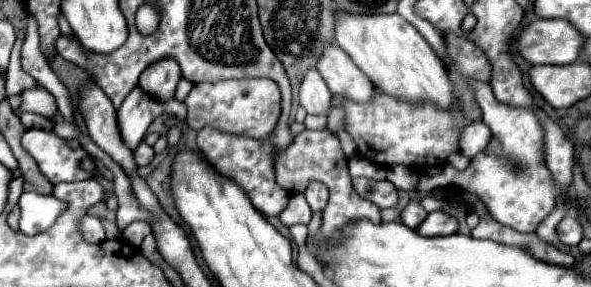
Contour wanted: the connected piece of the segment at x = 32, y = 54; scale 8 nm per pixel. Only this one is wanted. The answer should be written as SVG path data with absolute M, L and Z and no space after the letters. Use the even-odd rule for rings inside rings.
M29 16L29 28L27 28L27 38L21 48L21 66L27 74L31 74L41 86L45 86L57 100L59 114L67 122L75 122L75 108L71 104L69 90L61 84L57 74L49 68L49 62L43 58L39 52L39 36L37 36L37 24L35 18Z

